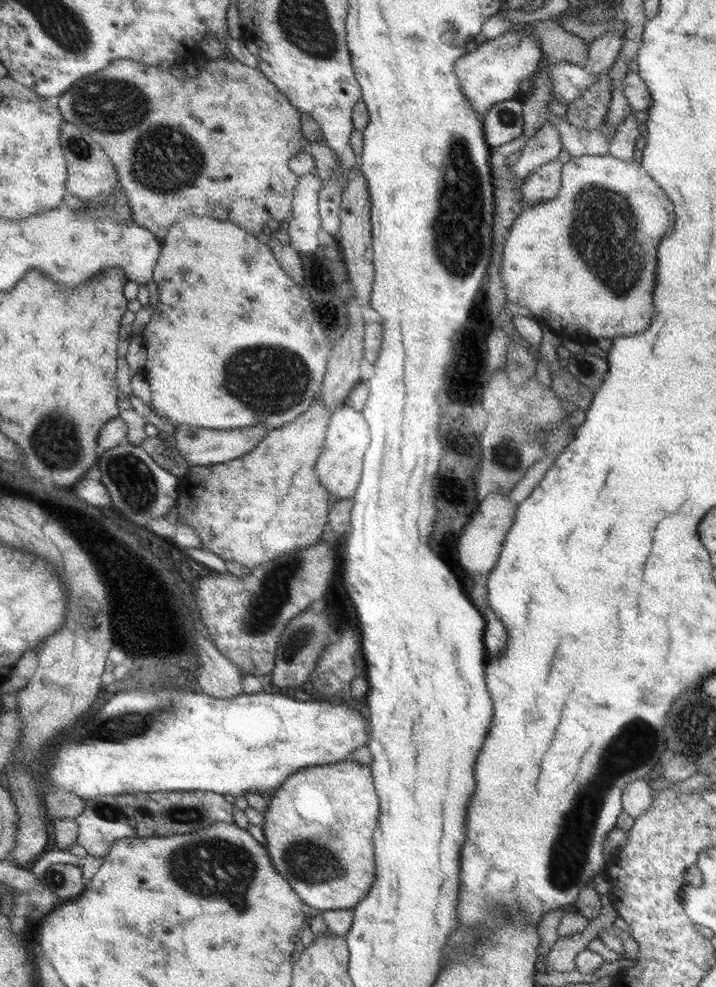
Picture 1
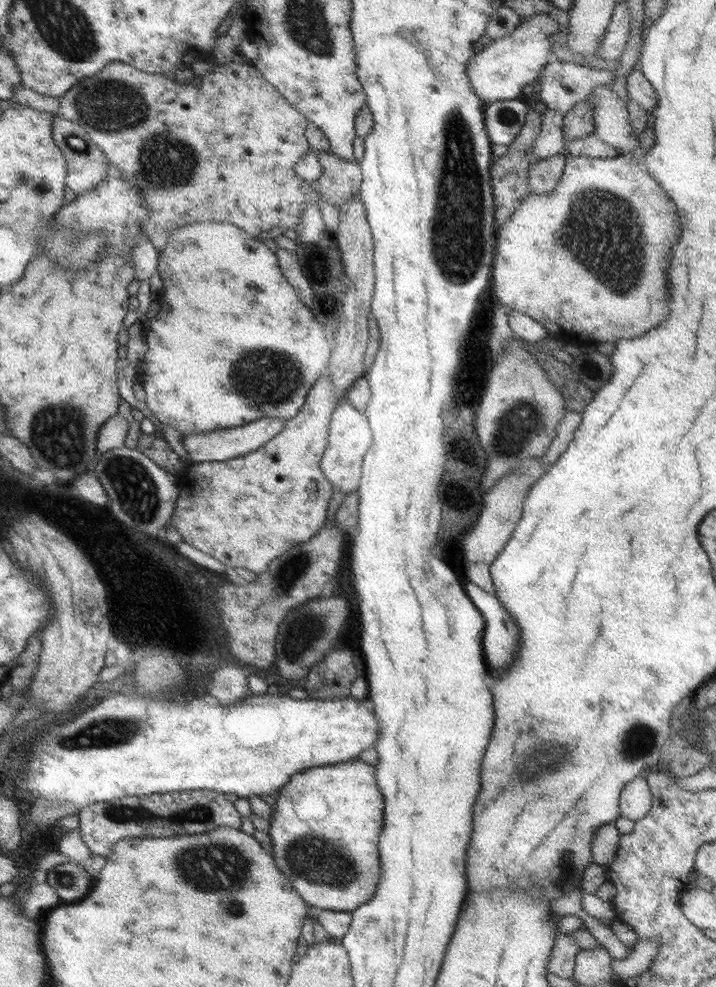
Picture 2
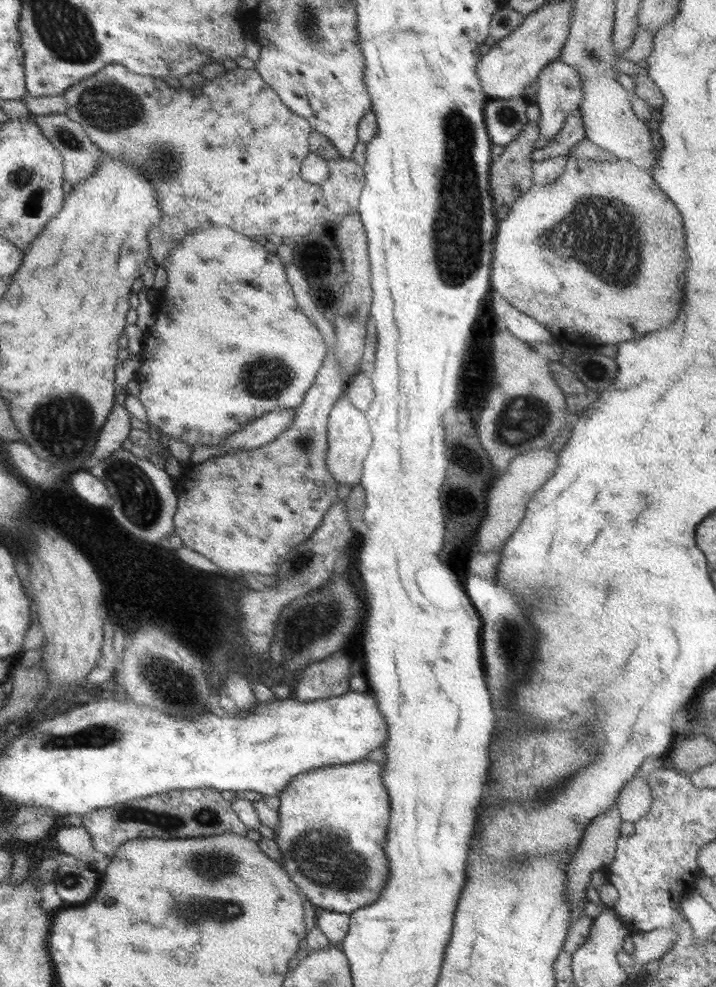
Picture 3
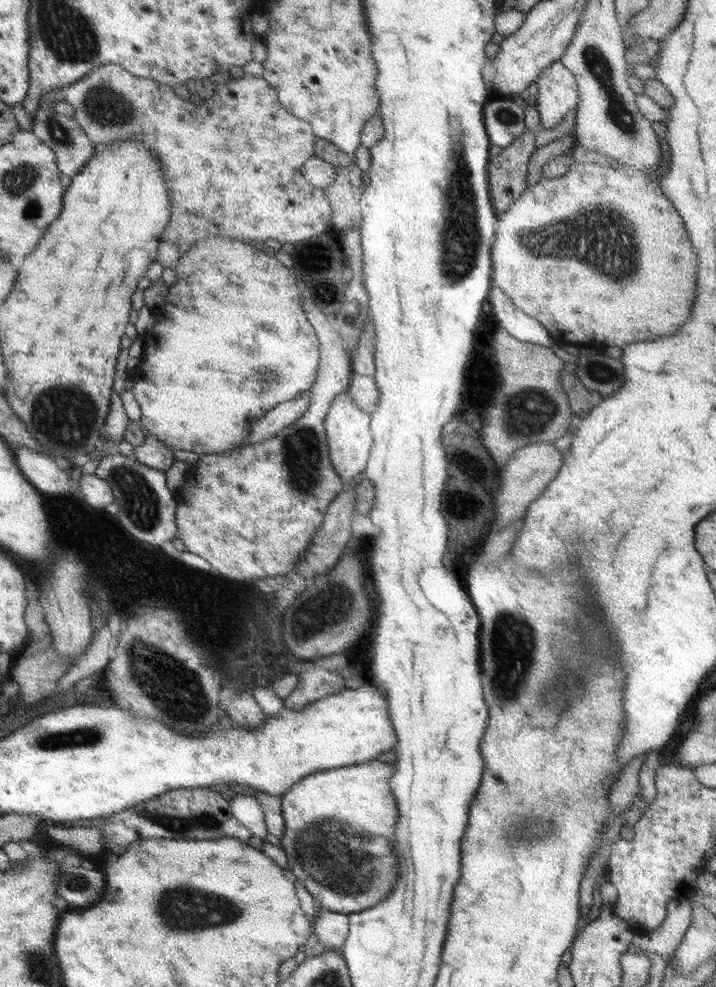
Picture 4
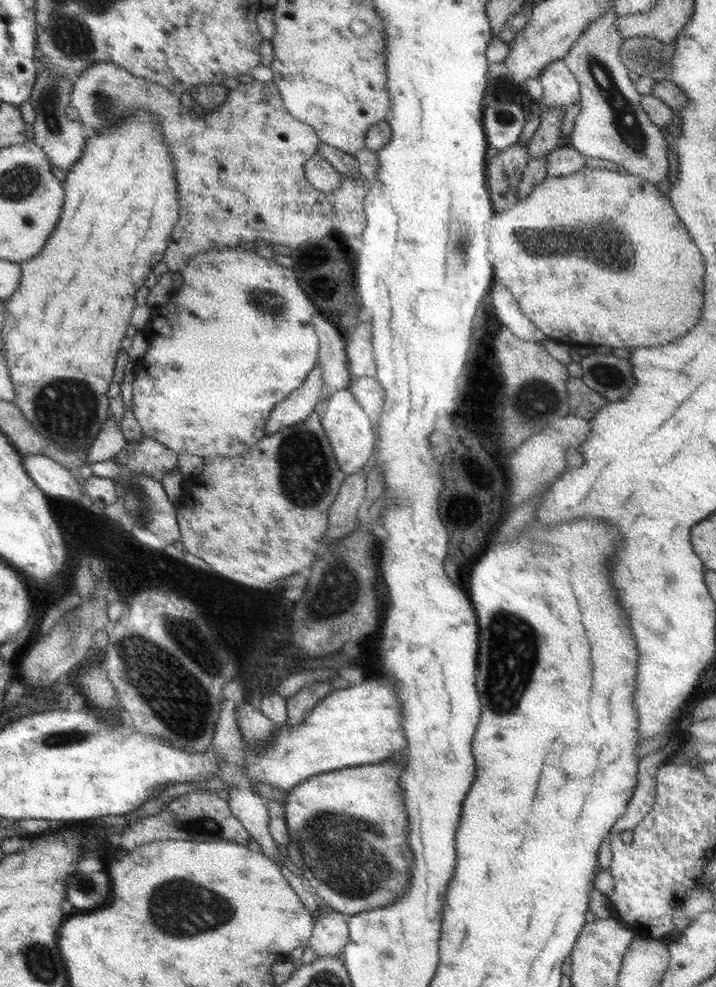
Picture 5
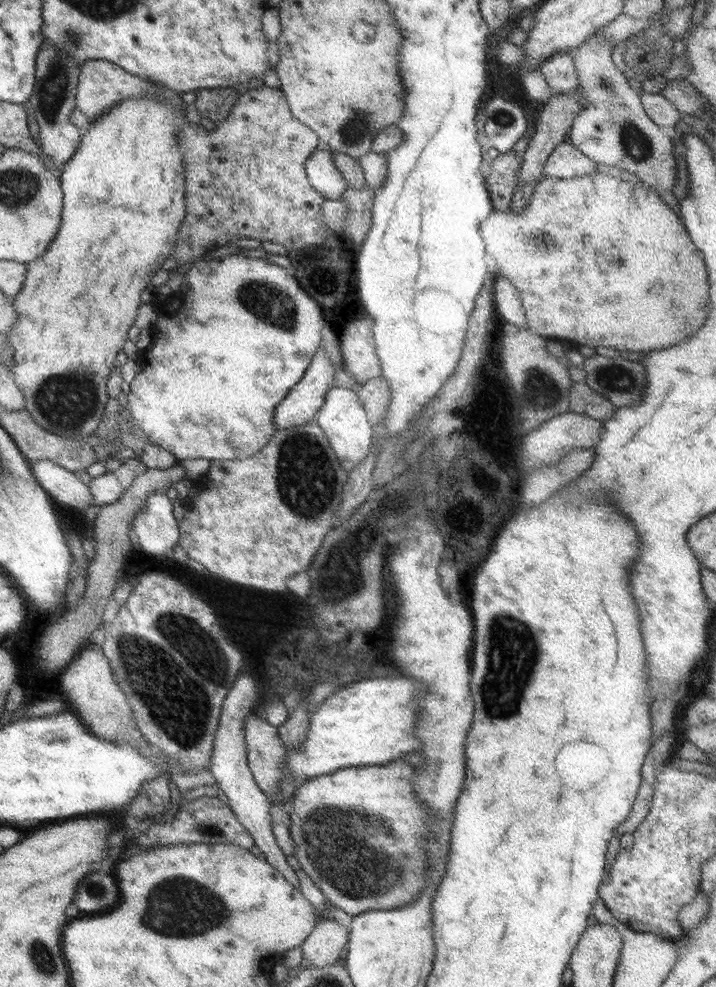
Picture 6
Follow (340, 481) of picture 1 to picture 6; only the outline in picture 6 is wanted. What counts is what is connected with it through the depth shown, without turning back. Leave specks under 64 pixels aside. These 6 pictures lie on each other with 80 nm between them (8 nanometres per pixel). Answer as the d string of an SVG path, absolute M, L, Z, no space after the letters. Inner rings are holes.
M333 385L324 394L323 405L319 407L313 420L325 433L329 446L333 449L339 464L349 472L365 458L371 444L372 429L366 412L353 389Z

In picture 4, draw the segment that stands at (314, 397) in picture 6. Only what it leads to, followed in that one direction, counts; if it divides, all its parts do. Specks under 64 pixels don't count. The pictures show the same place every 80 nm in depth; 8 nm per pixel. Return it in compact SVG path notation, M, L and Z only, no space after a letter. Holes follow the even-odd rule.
M310 388L300 392L289 402L281 402L279 405L273 406L261 417L261 420L256 420L250 426L249 436L244 440L243 445L263 442L301 418L309 407L309 397Z

